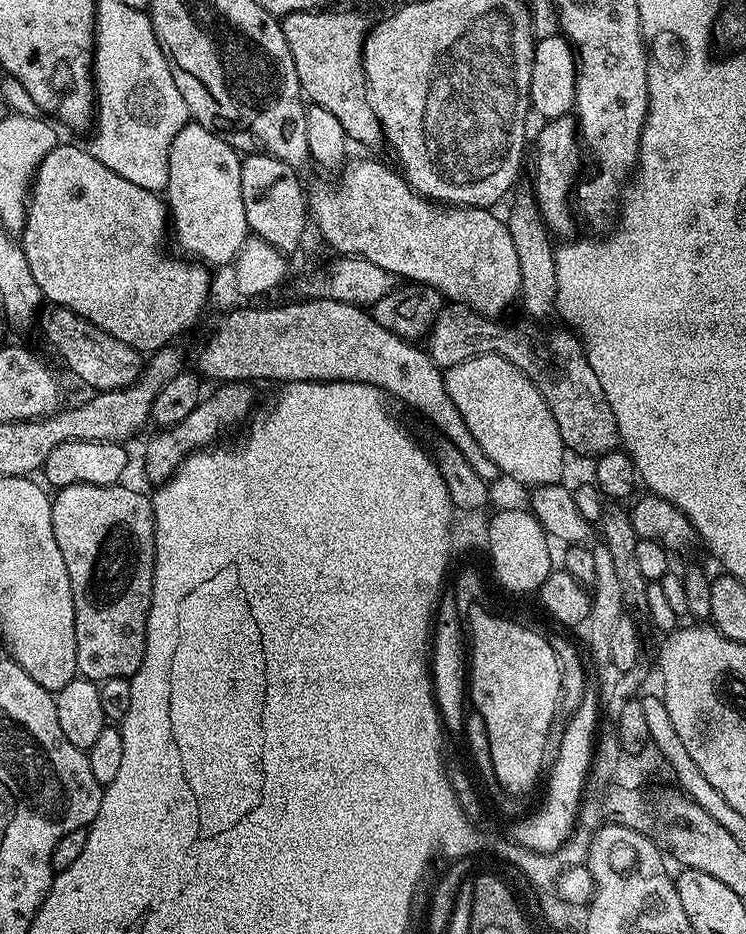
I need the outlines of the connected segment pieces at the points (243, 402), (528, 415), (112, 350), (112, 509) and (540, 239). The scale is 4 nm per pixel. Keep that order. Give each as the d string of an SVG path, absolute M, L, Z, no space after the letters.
M224 382L217 388L220 389L209 400L208 397L201 399L193 412L186 414L186 418L182 418L182 422L178 422L172 428L157 431L157 436L145 446L144 472L153 480L153 485L159 486L165 480L172 479L172 475L180 469L180 464L187 456L215 445L217 443L215 440L227 428L234 427L239 420L247 421L249 419L249 417L247 418L248 411L252 408L253 385L251 383Z
M479 356L447 369L444 384L454 406L467 422L470 434L507 479L509 476L520 484L528 484L527 486L558 484L565 479L563 476L566 449L558 434L558 422L554 422L554 414L548 408L548 403L521 368L513 366L505 356Z
M53 307L45 311L39 319L47 342L62 358L67 368L93 391L113 392L126 388L140 377L143 372L144 360L141 353L124 342L118 341L100 328L96 328L88 320L74 314L68 308Z
M121 482L110 486L90 486L75 484L59 489L52 496L52 521L54 522L54 538L58 538L58 550L62 550L62 562L66 562L66 574L70 574L70 590L74 594L74 630L80 642L80 659L78 672L85 678L107 678L109 676L132 677L137 668L142 666L144 657L144 626L148 611L152 605L152 579L156 565L156 519L152 517L152 501L143 496L136 488L127 488Z
M531 195L520 196L516 205L506 215L506 223L510 230L510 238L514 238L514 251L518 253L518 274L522 274L520 283L520 295L518 297L519 307L524 307L524 312L532 320L544 320L548 315L553 315L556 306L556 258L554 255L553 237L547 226L540 218L540 208L536 205Z

